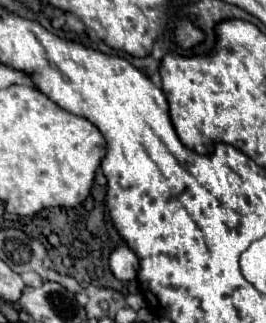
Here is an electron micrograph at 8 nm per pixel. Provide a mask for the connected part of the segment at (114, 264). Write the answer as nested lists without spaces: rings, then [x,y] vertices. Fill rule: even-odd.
[[[121,244],[109,258],[109,266],[111,272],[115,274],[117,280],[123,282],[131,282],[137,278],[137,270],[139,270],[139,258],[135,256],[133,250],[127,248],[127,244]]]

